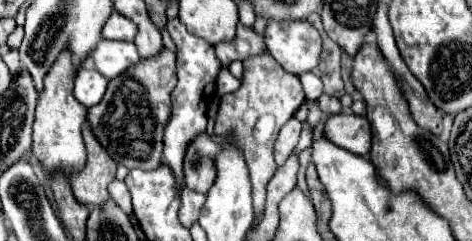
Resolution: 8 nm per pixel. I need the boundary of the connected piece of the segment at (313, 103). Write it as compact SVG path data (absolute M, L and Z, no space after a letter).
M306 100L306 104L308 105L309 109L306 120L309 122L309 124L311 124L311 126L313 126L313 128L316 128L322 117L322 112L316 100Z

